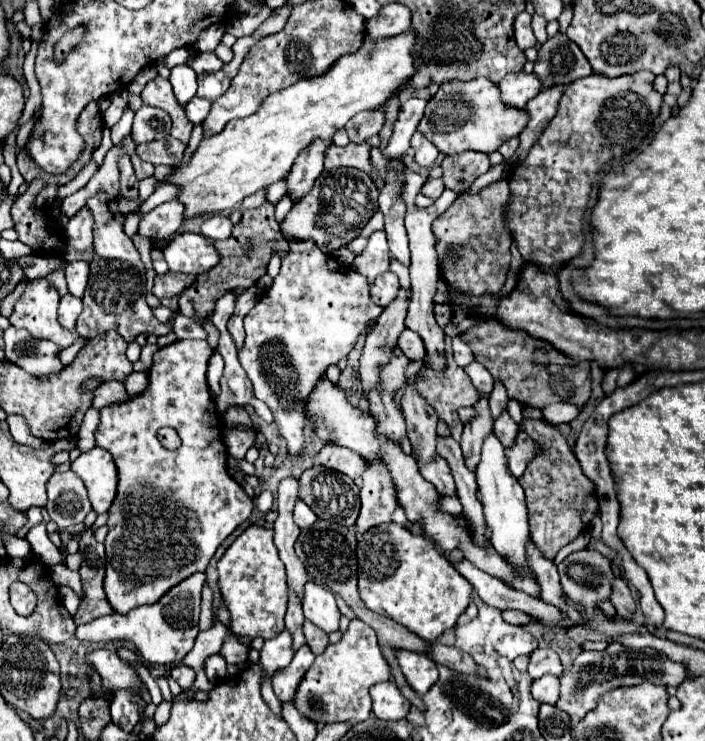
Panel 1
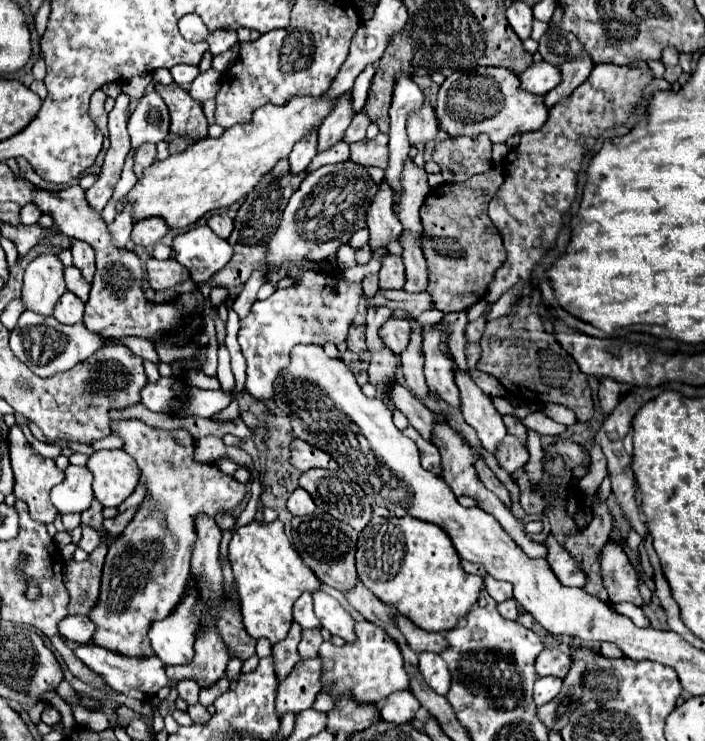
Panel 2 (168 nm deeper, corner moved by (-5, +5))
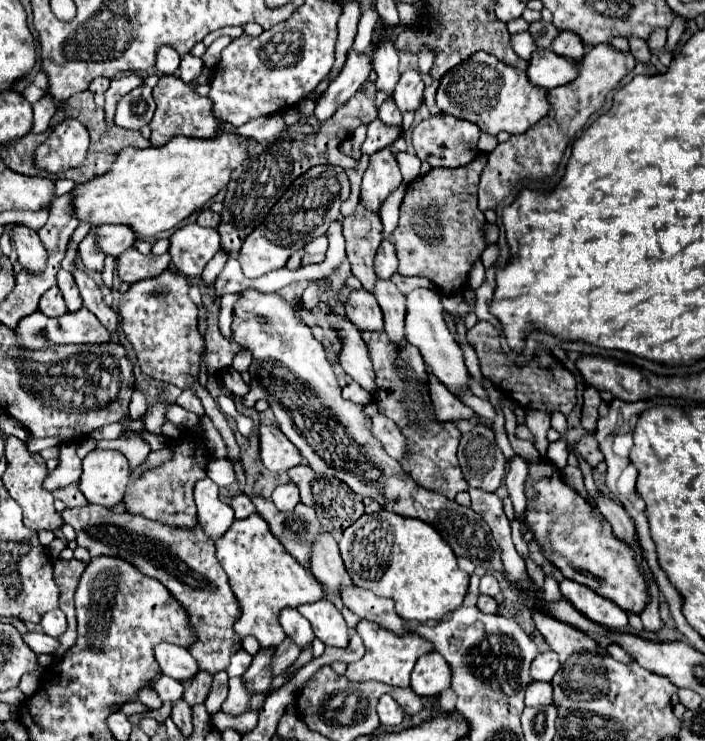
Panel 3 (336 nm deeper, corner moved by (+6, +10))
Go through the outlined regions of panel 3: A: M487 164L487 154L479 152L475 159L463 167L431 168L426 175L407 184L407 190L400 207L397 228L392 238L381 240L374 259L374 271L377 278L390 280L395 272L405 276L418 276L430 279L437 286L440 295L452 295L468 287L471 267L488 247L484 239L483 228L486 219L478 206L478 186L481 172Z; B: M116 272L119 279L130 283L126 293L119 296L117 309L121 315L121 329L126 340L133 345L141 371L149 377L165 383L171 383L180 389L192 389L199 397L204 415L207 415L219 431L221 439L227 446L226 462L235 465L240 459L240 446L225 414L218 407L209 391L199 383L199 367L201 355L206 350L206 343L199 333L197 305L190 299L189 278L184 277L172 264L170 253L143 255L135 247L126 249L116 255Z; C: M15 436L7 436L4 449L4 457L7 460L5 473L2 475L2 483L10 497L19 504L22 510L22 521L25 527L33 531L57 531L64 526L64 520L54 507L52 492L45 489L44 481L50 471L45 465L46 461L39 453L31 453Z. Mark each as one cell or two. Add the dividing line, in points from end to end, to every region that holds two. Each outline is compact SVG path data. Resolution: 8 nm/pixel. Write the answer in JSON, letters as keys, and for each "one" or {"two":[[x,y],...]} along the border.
{"A":{"two":[[392,238],[397,258],[397,271]]},"B":{"two":[[171,265],[155,276],[130,283]]},"C":"one"}

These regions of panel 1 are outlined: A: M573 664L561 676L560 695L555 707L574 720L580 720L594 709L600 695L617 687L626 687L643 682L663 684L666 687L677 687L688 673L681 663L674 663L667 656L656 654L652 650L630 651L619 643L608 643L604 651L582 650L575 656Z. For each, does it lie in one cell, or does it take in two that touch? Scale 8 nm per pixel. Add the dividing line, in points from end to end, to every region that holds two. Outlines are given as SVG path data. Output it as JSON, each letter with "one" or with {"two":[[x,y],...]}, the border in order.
{"A":"one"}

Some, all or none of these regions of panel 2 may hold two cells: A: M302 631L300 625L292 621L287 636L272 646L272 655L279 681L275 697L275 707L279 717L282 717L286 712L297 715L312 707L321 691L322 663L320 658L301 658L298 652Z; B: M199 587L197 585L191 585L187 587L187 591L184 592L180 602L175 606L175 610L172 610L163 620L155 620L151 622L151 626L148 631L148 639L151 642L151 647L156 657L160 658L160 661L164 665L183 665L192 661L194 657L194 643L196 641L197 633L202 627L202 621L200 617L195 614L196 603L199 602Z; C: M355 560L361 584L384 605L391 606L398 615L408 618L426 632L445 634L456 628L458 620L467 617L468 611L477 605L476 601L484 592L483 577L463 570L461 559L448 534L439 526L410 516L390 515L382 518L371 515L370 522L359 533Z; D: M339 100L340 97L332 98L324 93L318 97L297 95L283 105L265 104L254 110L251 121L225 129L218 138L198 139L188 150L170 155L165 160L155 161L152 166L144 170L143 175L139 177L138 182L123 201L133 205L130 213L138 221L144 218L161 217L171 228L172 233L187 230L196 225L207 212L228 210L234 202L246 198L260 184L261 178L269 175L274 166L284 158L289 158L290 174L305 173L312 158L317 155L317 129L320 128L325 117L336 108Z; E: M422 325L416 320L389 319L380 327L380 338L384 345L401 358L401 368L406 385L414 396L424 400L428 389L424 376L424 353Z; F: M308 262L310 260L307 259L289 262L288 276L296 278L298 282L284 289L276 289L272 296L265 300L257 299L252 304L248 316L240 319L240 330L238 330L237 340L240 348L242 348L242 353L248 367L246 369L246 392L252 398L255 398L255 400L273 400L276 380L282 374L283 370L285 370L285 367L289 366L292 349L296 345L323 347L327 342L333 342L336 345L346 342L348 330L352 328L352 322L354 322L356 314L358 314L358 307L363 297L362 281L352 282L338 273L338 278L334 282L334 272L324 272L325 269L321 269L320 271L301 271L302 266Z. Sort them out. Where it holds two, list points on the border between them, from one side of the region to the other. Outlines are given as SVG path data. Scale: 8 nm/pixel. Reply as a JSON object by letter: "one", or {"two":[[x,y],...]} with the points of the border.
{"A":{"two":[[301,658],[285,677],[278,680]]},"B":"one","C":"one","D":{"two":[[316,130],[313,129],[302,137],[292,147],[289,157]]},"E":{"two":[[409,320],[408,342],[399,355]]},"F":"one"}

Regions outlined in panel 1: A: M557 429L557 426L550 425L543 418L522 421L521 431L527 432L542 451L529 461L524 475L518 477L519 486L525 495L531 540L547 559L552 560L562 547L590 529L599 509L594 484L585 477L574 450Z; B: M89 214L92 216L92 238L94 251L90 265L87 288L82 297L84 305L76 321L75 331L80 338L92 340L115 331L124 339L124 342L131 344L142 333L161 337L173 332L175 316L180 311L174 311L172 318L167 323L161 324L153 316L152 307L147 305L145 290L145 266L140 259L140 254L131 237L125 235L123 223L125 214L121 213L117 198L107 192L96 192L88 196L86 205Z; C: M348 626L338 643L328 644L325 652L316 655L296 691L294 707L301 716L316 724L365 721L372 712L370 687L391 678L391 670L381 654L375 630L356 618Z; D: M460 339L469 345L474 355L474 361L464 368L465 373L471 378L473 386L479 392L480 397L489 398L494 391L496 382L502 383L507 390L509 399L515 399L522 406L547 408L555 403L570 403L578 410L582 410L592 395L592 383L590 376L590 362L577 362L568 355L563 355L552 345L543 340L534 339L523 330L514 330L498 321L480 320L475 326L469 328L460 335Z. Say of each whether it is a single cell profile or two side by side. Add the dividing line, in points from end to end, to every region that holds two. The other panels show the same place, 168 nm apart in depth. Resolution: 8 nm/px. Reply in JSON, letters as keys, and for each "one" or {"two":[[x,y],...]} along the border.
{"A":"one","B":"one","C":"one","D":{"two":[[474,361],[480,362],[495,382]]}}

